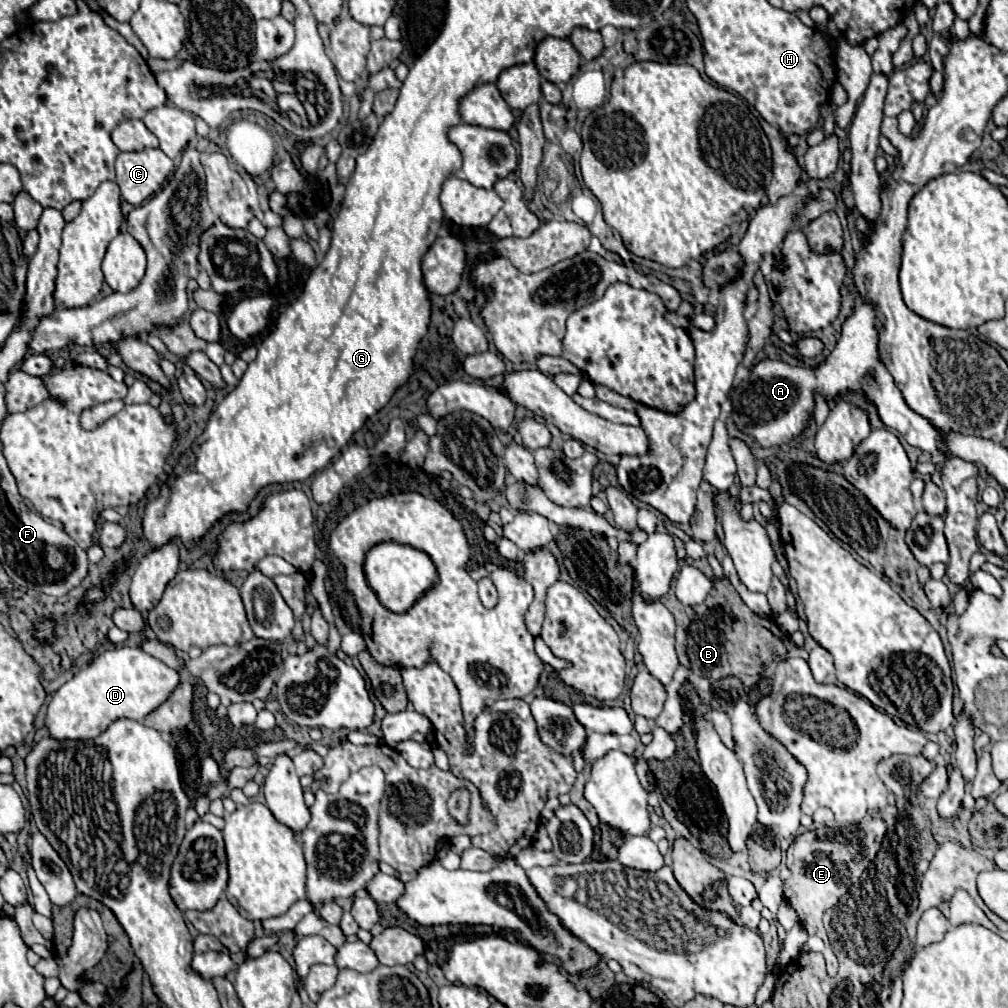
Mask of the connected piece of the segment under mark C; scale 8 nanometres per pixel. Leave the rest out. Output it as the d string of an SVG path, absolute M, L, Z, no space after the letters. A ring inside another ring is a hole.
M160 149L120 153L116 159L116 183L128 203L140 205L160 189L172 169L172 159Z

